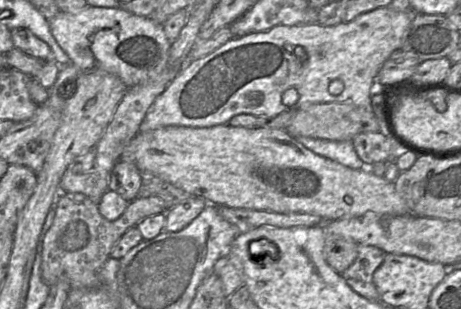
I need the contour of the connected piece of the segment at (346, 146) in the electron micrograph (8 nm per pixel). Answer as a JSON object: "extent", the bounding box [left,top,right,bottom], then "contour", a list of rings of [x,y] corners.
{"extent":[294,136,366,170],"contour":[[[305,136],[294,138],[315,154],[338,162],[351,169],[358,170],[362,168],[363,164],[366,164],[358,157],[352,140],[330,141]]]}

